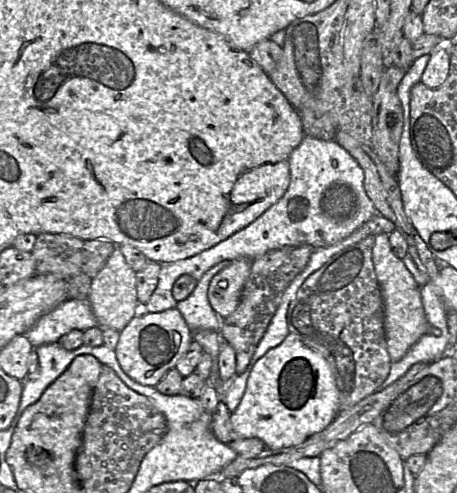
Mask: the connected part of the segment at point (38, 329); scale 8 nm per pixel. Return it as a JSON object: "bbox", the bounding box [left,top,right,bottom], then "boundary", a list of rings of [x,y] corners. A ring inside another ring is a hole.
{"bbox":[24,299,98,348],"boundary":[[[68,299],[41,316],[24,334],[33,348],[57,343],[72,330],[85,331],[98,326],[97,319],[87,299]]]}

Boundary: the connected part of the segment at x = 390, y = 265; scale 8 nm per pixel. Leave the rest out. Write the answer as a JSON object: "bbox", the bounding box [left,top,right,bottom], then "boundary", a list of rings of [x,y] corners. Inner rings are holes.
{"bbox":[372,233,432,362],"boundary":[[[381,233],[376,236],[372,249],[372,260],[383,301],[387,351],[391,362],[397,362],[423,335],[430,333],[432,326],[429,324],[423,308],[421,287],[417,285],[403,261],[391,251],[389,234]]]}

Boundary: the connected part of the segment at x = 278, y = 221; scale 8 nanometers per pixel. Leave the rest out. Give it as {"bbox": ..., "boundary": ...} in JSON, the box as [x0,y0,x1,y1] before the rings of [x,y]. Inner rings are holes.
{"bbox":[139,135,376,313],"boundary":[[[304,135],[301,143],[289,157],[289,171],[290,183],[284,195],[250,225],[190,258],[161,264],[157,287],[146,304],[139,303],[139,313],[157,313],[175,308],[177,301],[172,296],[172,287],[183,274],[190,275],[199,281],[206,271],[222,261],[232,261],[238,258],[254,260],[272,250],[305,244],[310,245],[313,249],[328,247],[347,238],[363,223],[376,215],[376,209],[364,188],[362,168],[350,153],[337,142]]]}

